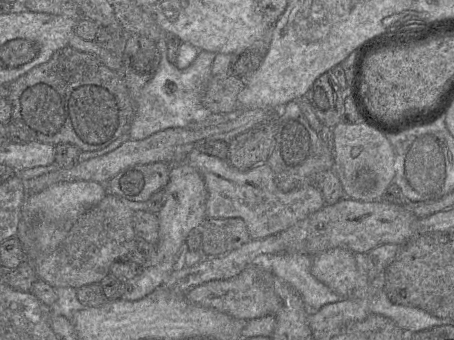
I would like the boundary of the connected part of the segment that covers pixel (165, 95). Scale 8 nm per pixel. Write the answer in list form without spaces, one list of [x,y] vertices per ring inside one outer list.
[[[167,40],[157,41],[160,62],[153,77],[143,87],[136,100],[136,113],[129,134],[123,134],[103,149],[79,154],[79,160],[87,161],[106,155],[115,150],[129,138],[142,140],[157,132],[187,127],[192,122],[203,123],[211,112],[203,105],[202,98],[210,79],[213,77],[211,67],[216,57],[215,52],[200,50],[195,60],[185,69],[178,69],[167,56]]]

